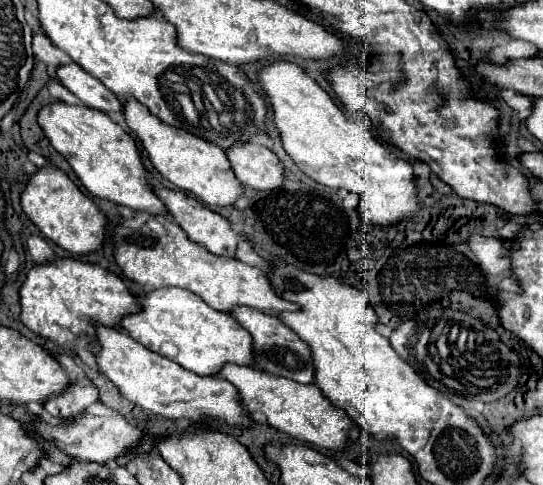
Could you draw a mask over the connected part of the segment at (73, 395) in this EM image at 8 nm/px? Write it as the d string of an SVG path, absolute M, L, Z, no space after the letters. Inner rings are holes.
M73 382L73 388L69 388L69 392L65 392L65 396L53 396L53 400L47 400L45 410L53 418L67 422L67 420L73 420L73 418L85 414L87 408L95 402L99 402L99 396L97 396L97 388L93 384L83 386L81 382Z

